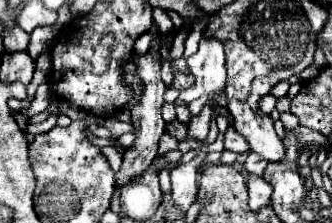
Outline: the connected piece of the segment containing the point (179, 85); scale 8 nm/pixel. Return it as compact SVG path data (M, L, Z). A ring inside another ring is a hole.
M171 59L171 69L173 69L173 83L169 85L171 89L185 91L185 89L189 89L189 87L195 83L195 77L191 77L191 73L179 71L179 69L173 65L173 59Z

